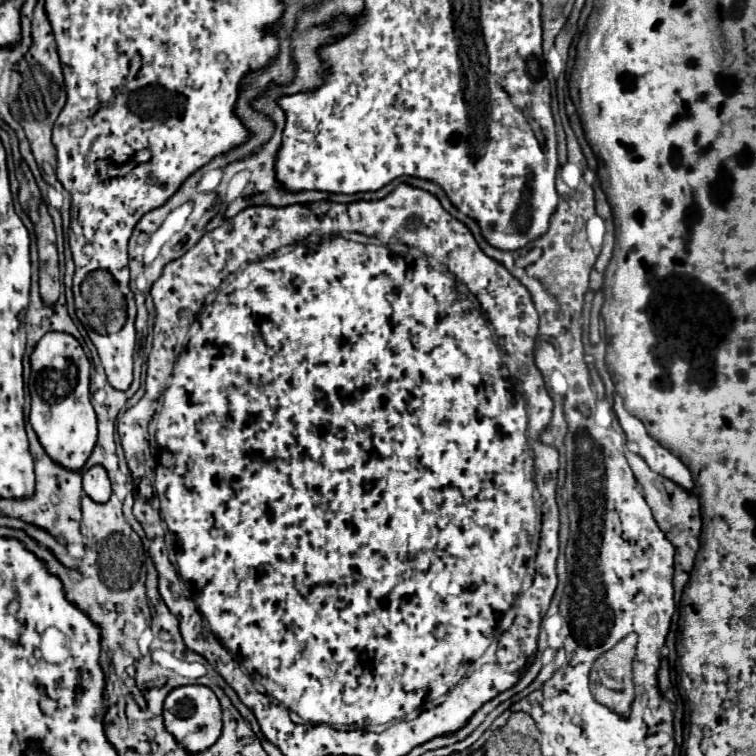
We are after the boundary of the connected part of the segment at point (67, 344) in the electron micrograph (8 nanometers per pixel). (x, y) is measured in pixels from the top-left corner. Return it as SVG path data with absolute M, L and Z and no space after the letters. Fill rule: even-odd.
M57 331L43 335L31 355L29 391L29 421L45 453L63 469L79 471L97 445L97 417L89 401L89 361L75 337Z

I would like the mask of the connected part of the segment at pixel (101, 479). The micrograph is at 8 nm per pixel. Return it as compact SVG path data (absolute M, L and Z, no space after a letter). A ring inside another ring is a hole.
M91 467L83 473L83 491L95 503L107 503L111 497L111 481L103 467Z

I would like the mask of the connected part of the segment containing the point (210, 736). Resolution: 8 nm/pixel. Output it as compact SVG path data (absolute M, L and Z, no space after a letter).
M183 685L173 689L163 705L165 727L191 753L209 749L221 735L221 705L215 693L205 685Z

